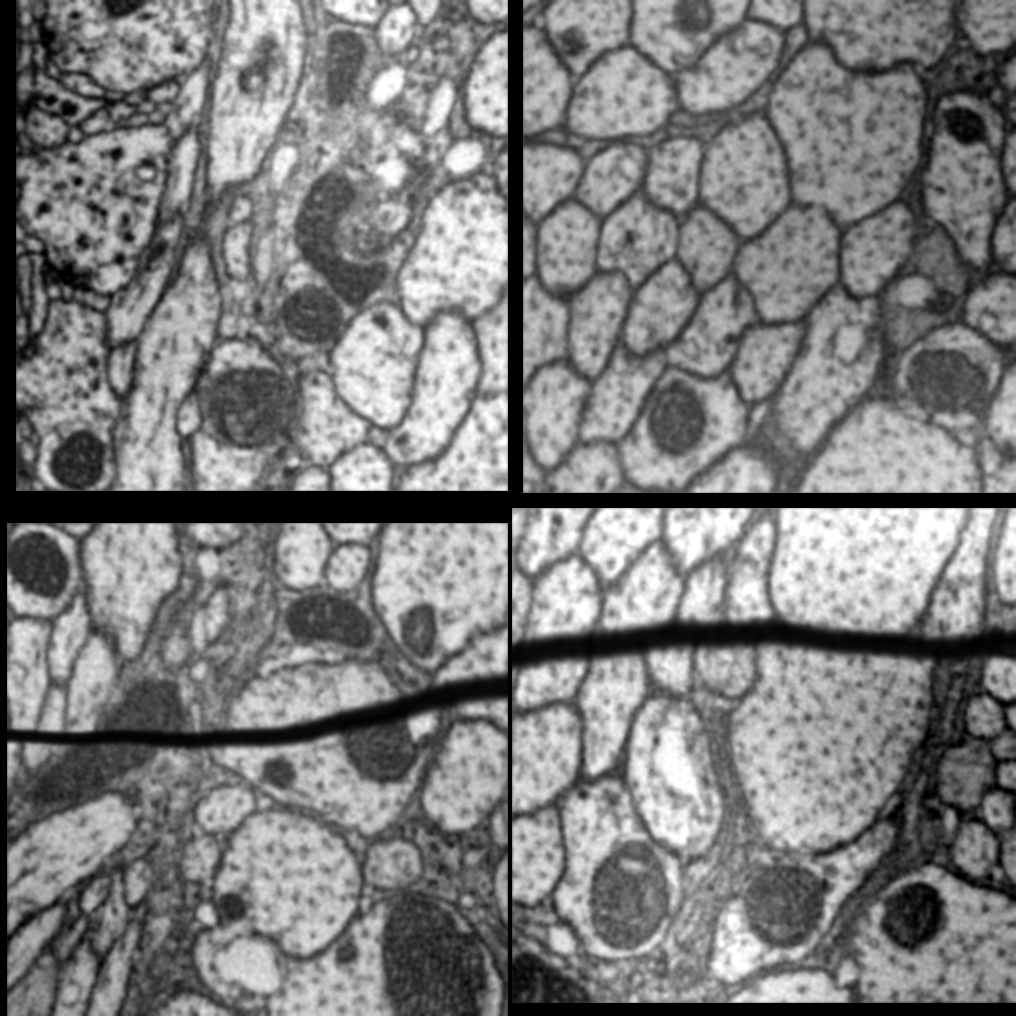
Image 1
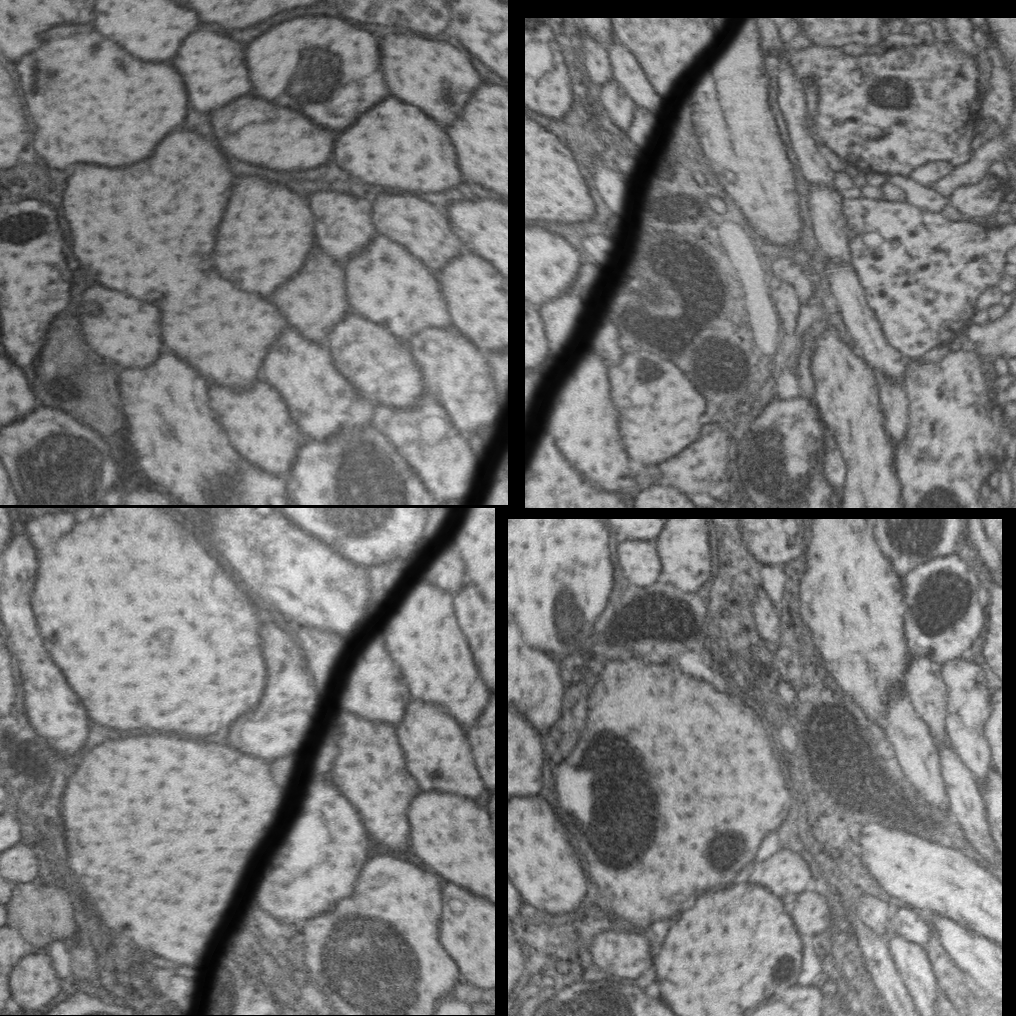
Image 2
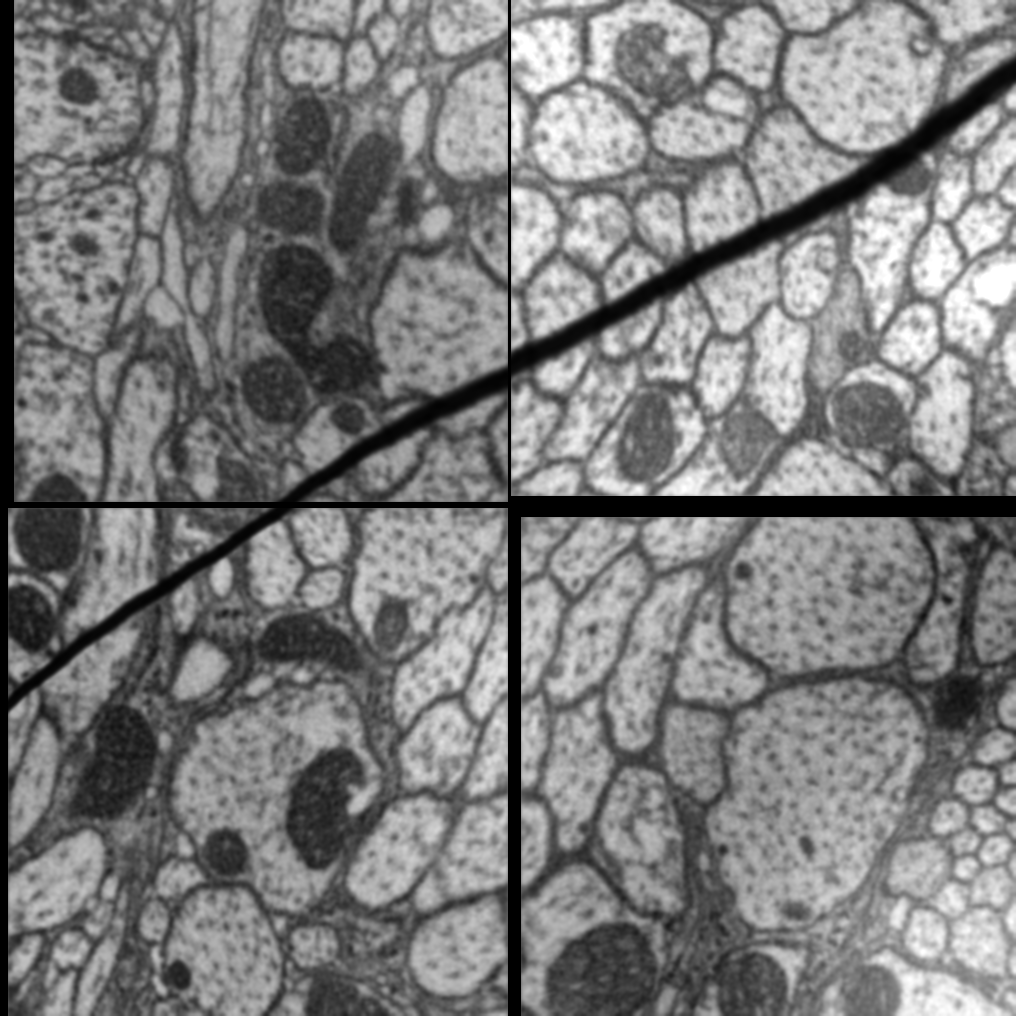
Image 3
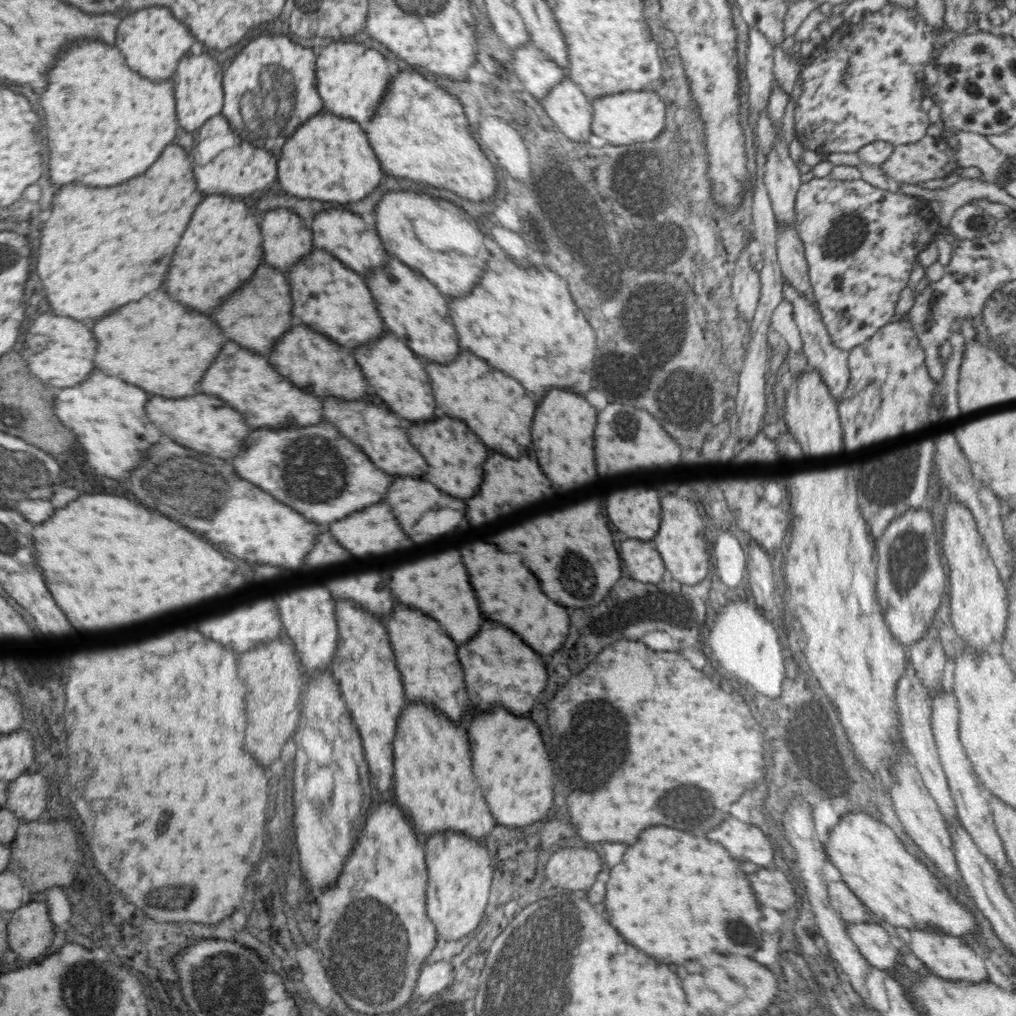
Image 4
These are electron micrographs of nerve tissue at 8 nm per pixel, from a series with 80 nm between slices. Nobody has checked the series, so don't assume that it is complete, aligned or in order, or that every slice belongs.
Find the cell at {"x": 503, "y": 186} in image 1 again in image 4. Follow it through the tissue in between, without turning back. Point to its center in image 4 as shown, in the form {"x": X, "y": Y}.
{"x": 436, "y": 240}

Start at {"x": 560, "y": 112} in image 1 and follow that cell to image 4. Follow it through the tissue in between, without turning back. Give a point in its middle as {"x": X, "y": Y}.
{"x": 424, "y": 136}

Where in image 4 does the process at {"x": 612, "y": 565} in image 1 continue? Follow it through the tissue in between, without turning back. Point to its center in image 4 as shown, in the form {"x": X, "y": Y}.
{"x": 371, "y": 536}

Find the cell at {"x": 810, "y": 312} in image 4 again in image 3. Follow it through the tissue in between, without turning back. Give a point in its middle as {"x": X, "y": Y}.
{"x": 107, "y": 368}

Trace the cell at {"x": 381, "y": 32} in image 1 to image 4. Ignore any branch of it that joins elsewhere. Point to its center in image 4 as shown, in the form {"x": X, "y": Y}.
{"x": 570, "y": 107}

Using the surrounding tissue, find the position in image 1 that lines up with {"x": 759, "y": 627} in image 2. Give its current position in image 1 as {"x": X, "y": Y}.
{"x": 224, "y": 610}

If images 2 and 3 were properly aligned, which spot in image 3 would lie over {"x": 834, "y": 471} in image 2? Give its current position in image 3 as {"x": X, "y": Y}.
{"x": 167, "y": 480}

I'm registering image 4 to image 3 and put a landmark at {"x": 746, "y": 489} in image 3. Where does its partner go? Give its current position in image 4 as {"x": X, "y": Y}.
{"x": 197, "y": 531}

